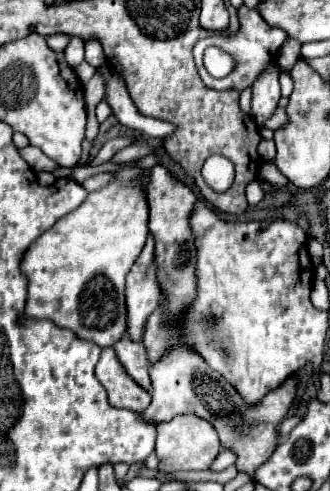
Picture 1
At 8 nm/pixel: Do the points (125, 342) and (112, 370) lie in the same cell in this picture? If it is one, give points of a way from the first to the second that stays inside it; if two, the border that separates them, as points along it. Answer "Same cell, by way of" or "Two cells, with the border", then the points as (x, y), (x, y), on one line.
Two cells, with the border (113, 347), (126, 373), (139, 386), (147, 390)

